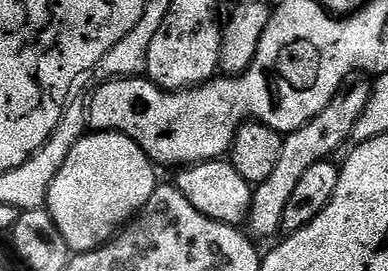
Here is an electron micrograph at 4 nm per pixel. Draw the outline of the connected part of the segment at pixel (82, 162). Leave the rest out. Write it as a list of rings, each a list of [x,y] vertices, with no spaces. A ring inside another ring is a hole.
[[[95,132],[78,140],[76,146],[72,146],[72,154],[64,158],[64,166],[60,166],[60,174],[56,174],[44,205],[56,222],[60,234],[64,234],[64,242],[68,242],[71,253],[91,252],[113,240],[119,229],[141,212],[148,198],[152,198],[152,194],[158,189],[160,177],[154,171],[154,161],[149,160],[144,150],[140,150],[140,146],[136,146],[136,142],[132,142],[132,138],[124,134]]]

